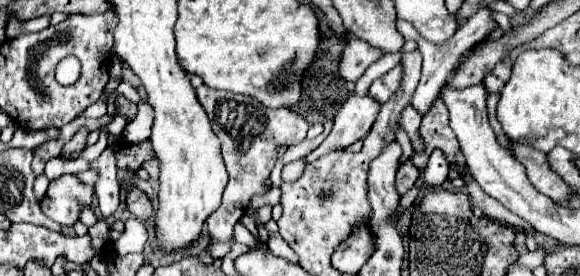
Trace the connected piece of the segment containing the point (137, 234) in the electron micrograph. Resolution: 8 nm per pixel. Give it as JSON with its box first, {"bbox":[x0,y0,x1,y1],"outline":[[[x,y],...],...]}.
{"bbox":[110,217,148,255],"outline":[[[130,217],[125,221],[125,230],[120,239],[116,243],[110,243],[110,249],[116,255],[126,255],[126,253],[142,253],[144,243],[146,243],[148,235],[146,235],[146,227],[142,221],[138,221],[136,217]]]}

